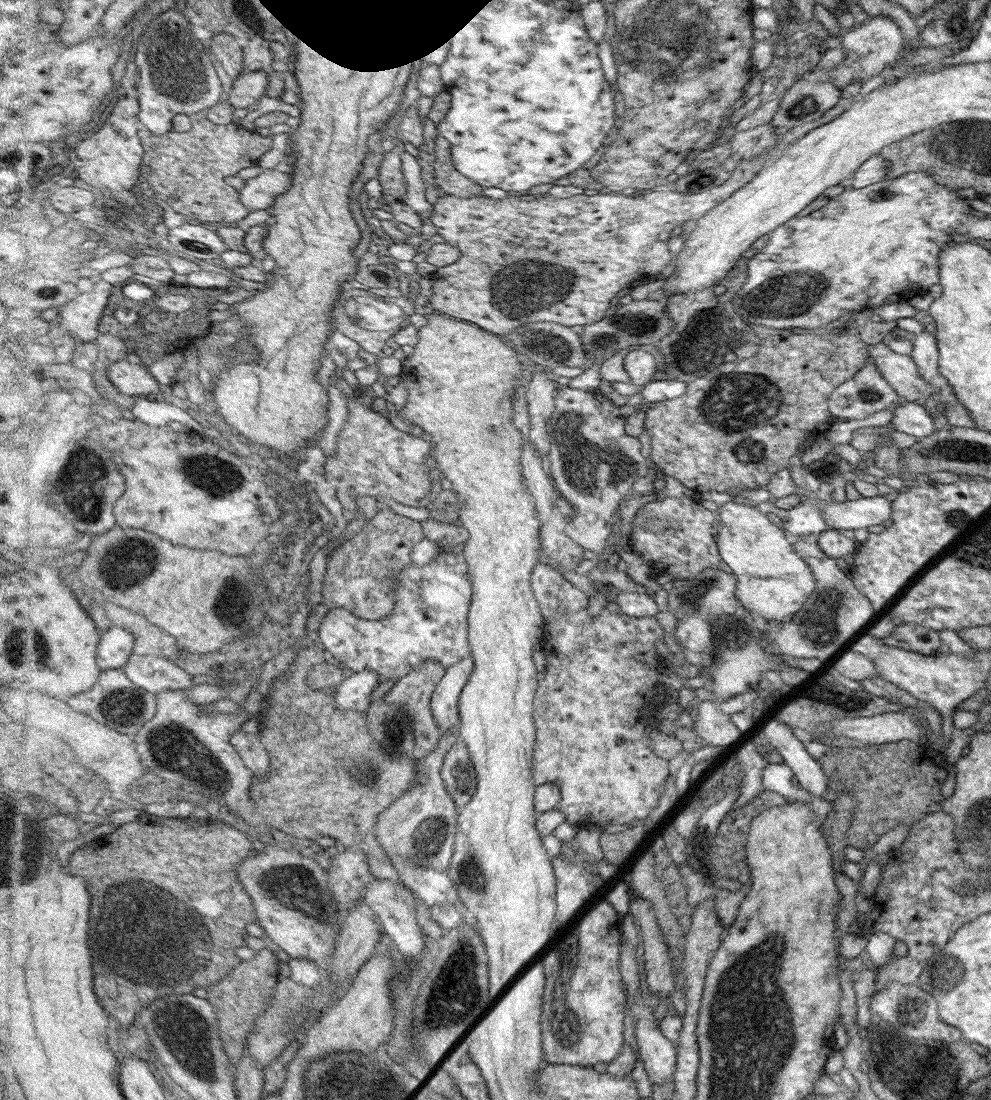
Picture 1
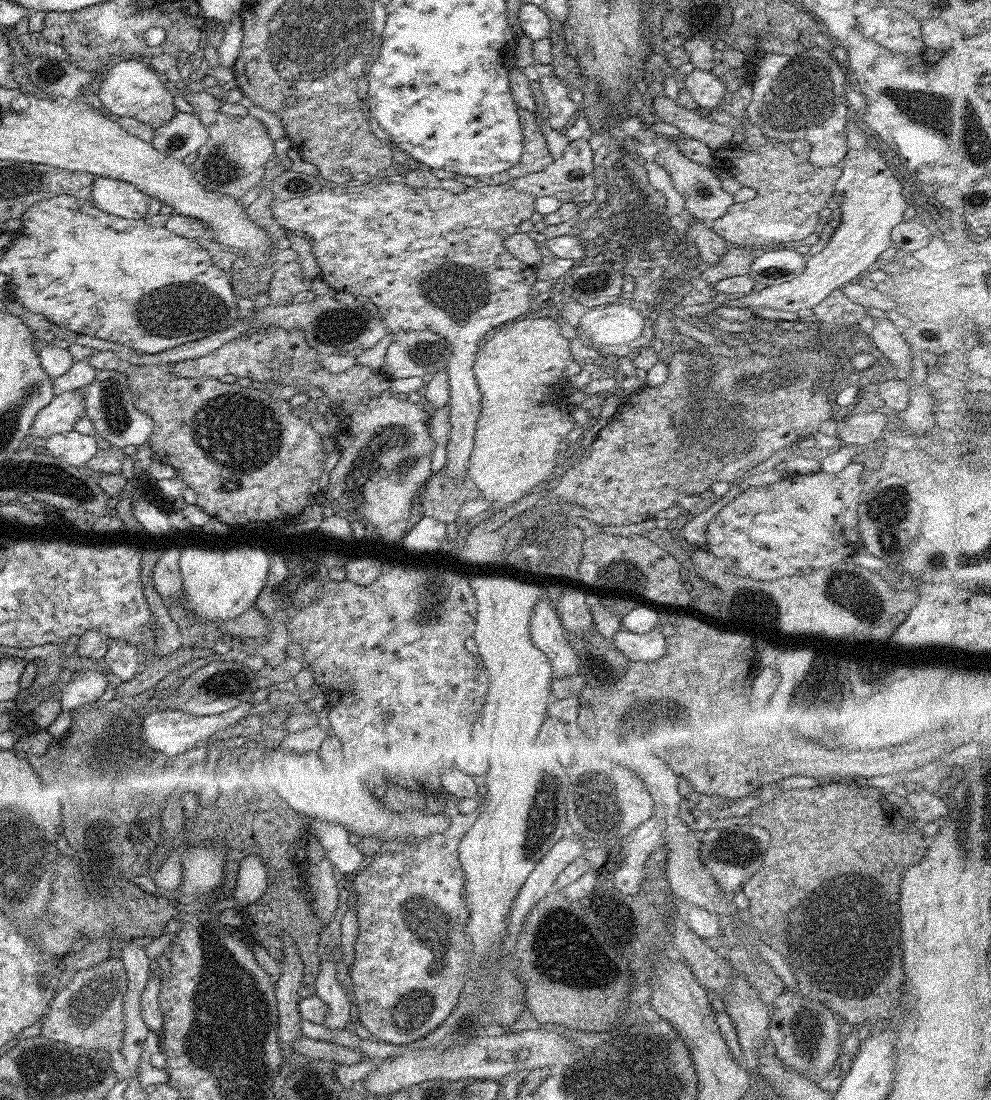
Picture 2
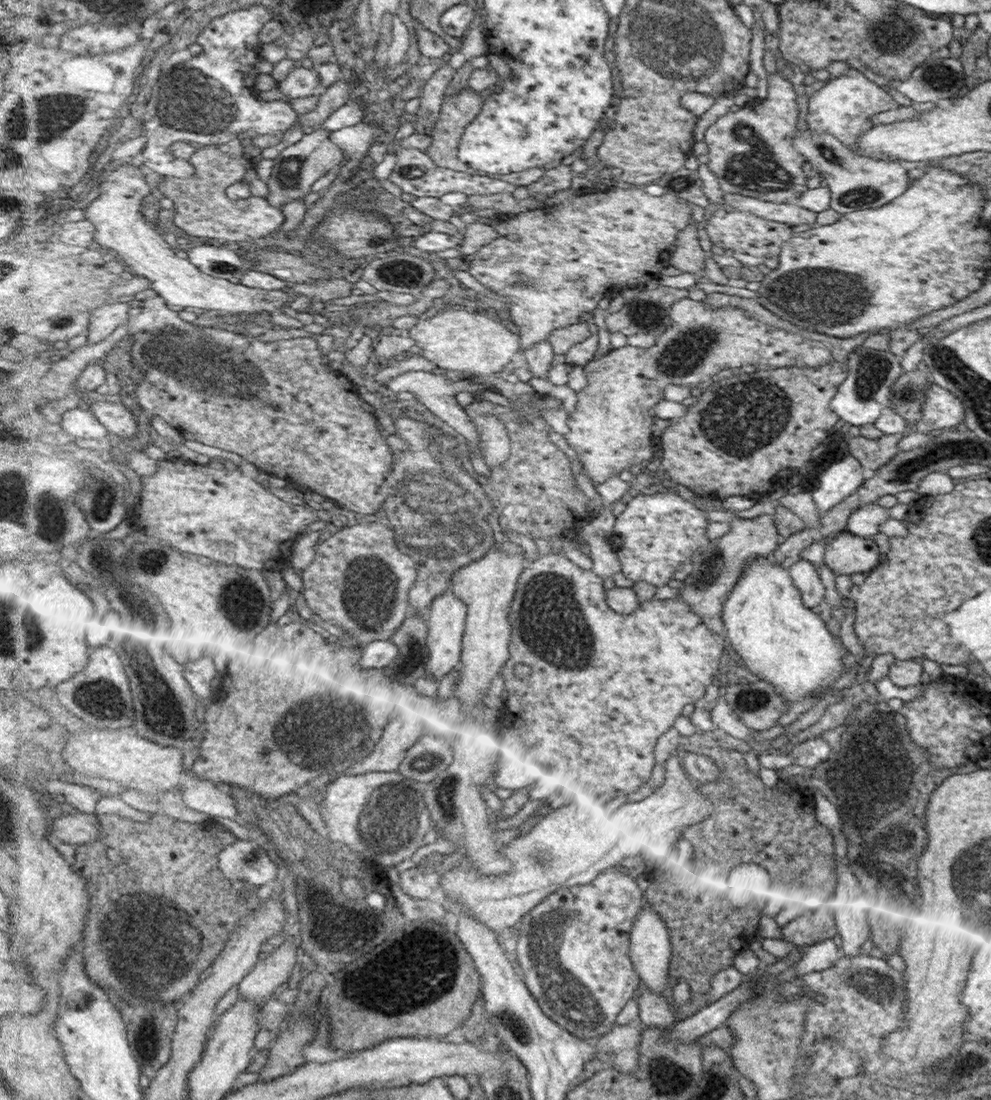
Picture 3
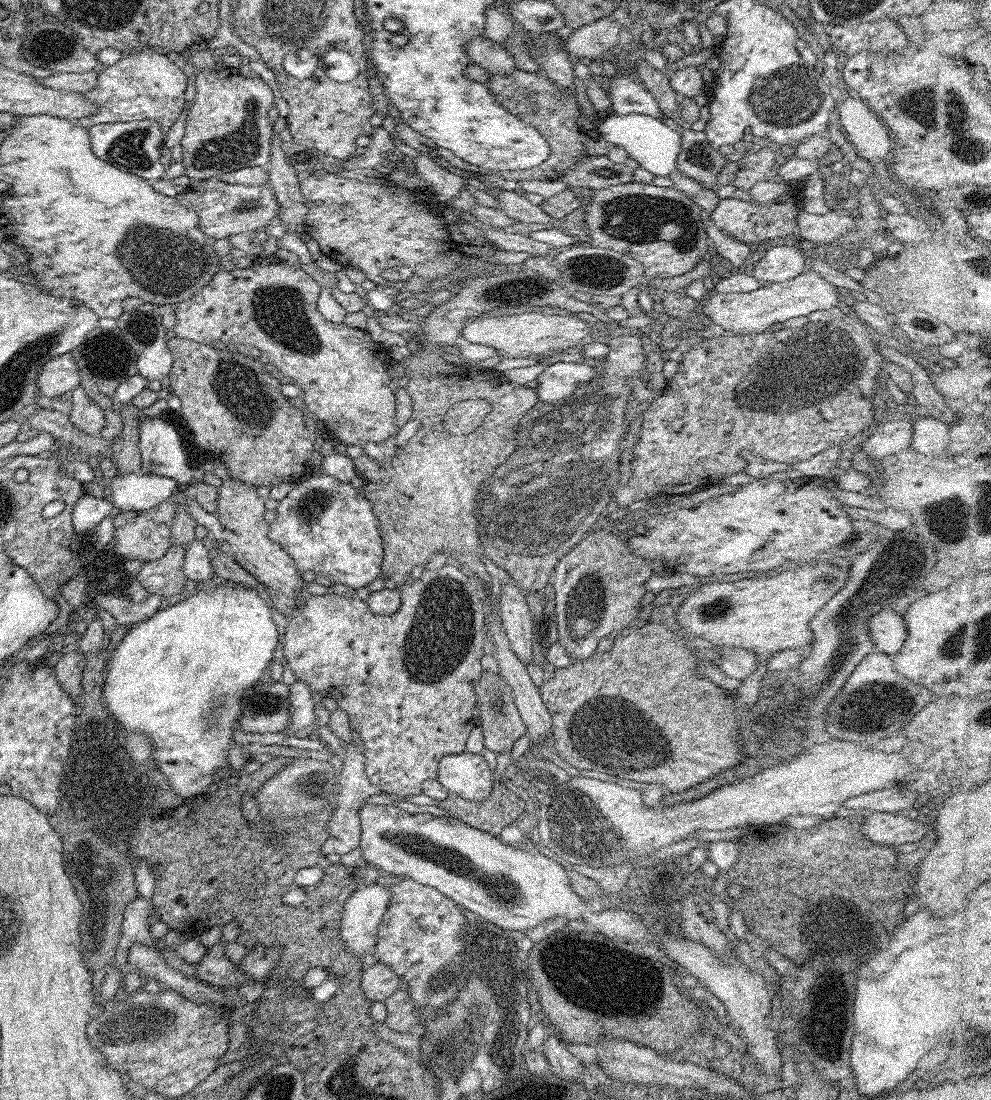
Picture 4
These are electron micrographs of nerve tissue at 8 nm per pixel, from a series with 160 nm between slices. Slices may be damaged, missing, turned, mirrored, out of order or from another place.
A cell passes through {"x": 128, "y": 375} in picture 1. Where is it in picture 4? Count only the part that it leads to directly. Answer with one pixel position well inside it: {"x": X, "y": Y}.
{"x": 894, "y": 436}

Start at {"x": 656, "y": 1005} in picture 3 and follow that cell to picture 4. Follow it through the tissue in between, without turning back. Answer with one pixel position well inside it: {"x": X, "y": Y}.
{"x": 380, "y": 983}

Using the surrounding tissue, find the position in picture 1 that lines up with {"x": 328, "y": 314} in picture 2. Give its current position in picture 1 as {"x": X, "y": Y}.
{"x": 646, "y": 311}

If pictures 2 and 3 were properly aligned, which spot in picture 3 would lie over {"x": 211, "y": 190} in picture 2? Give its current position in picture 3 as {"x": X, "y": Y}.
{"x": 776, "y": 184}

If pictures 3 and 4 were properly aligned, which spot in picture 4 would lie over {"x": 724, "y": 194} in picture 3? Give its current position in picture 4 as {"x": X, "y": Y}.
{"x": 256, "y": 164}

